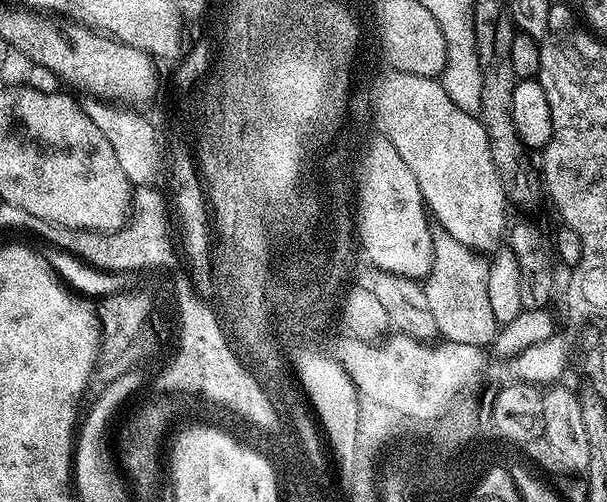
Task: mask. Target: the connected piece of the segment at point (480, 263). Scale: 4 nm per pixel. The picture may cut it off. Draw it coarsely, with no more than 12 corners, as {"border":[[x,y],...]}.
{"border":[[429,229],[423,287],[438,333],[484,348],[499,325],[488,261]]}

